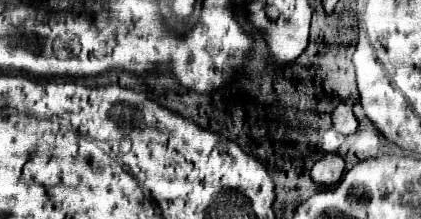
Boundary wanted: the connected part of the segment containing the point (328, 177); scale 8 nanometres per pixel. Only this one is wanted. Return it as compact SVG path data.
M328 153L314 163L310 177L320 187L334 187L340 181L342 171L344 171L344 159L334 153Z

